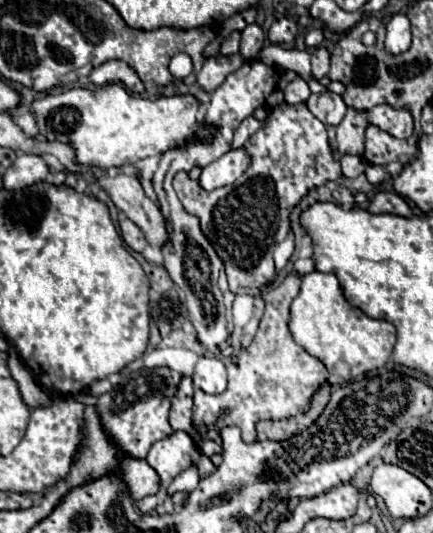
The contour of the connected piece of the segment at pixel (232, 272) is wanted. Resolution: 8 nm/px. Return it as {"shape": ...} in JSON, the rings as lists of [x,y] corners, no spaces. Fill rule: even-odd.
{"shape":[[[285,102],[275,106],[269,114],[269,122],[263,130],[255,132],[247,144],[251,166],[231,186],[205,192],[199,180],[193,180],[187,172],[177,172],[173,188],[187,208],[201,220],[203,234],[225,262],[231,292],[261,288],[251,282],[247,270],[253,266],[249,260],[273,260],[275,244],[283,242],[291,232],[289,216],[293,208],[315,186],[323,186],[343,176],[339,160],[333,158],[329,136],[325,126],[307,110],[305,104],[287,106]],[[251,246],[265,248],[265,256],[251,252]]]}

